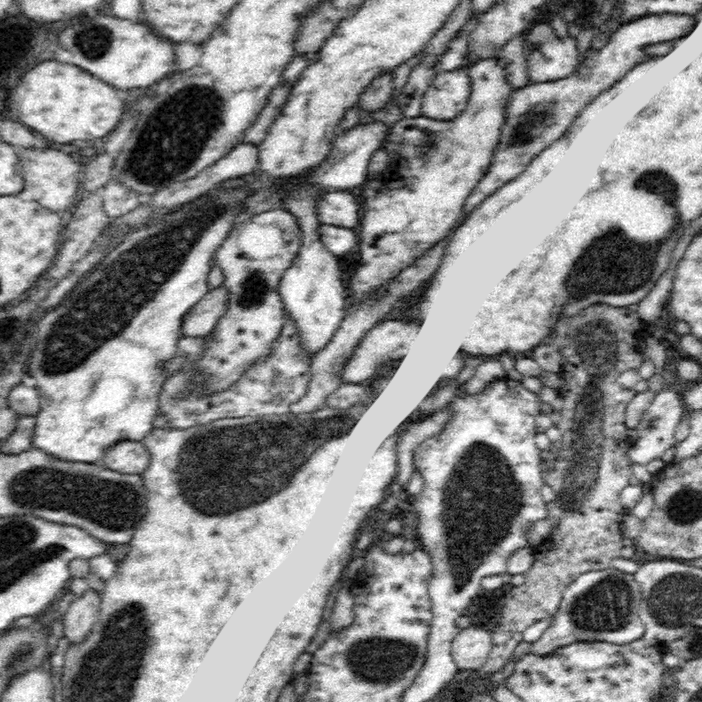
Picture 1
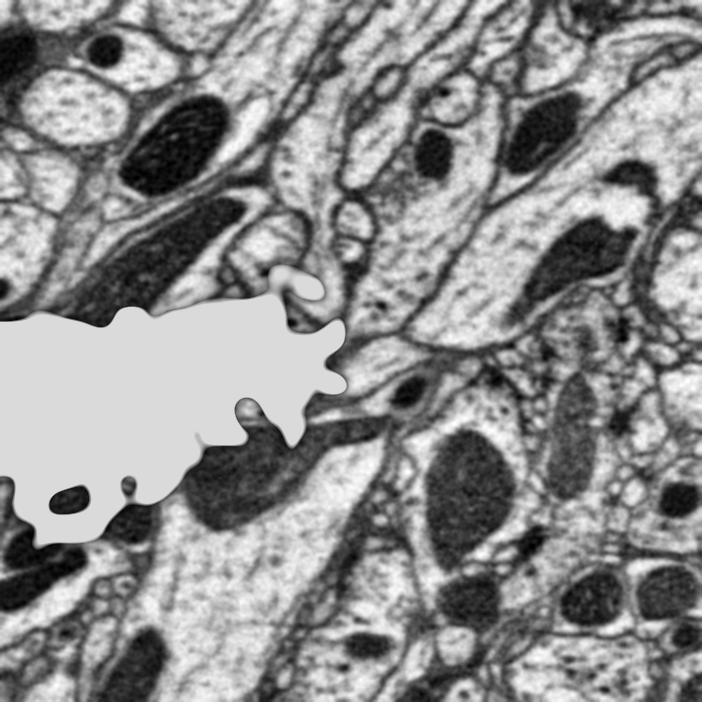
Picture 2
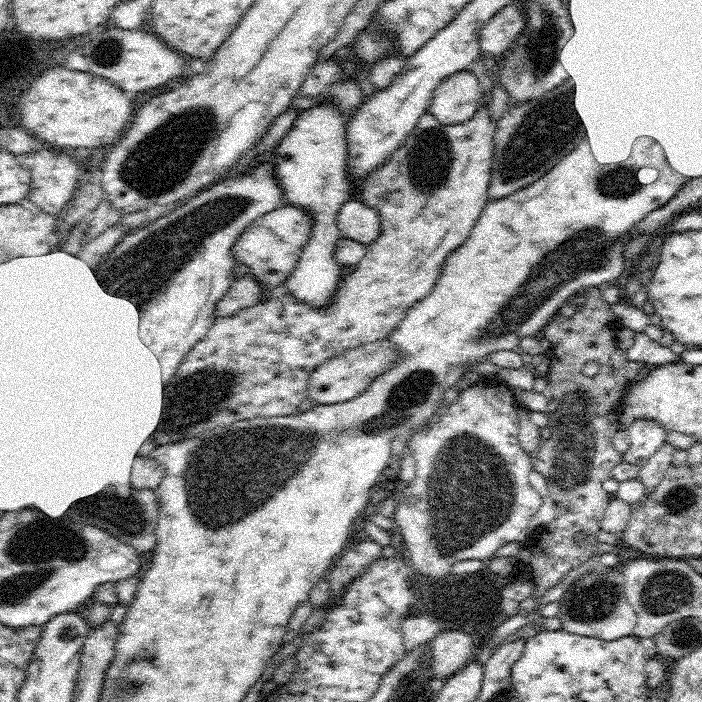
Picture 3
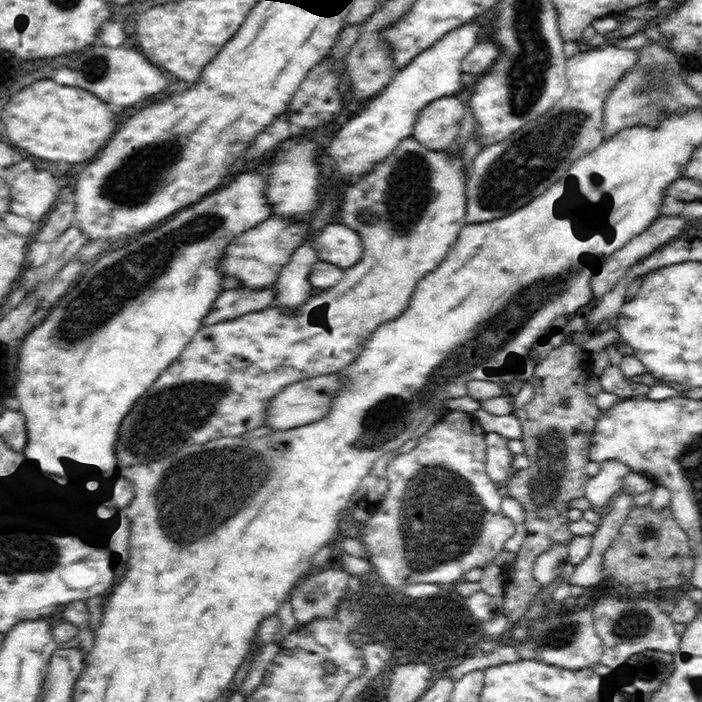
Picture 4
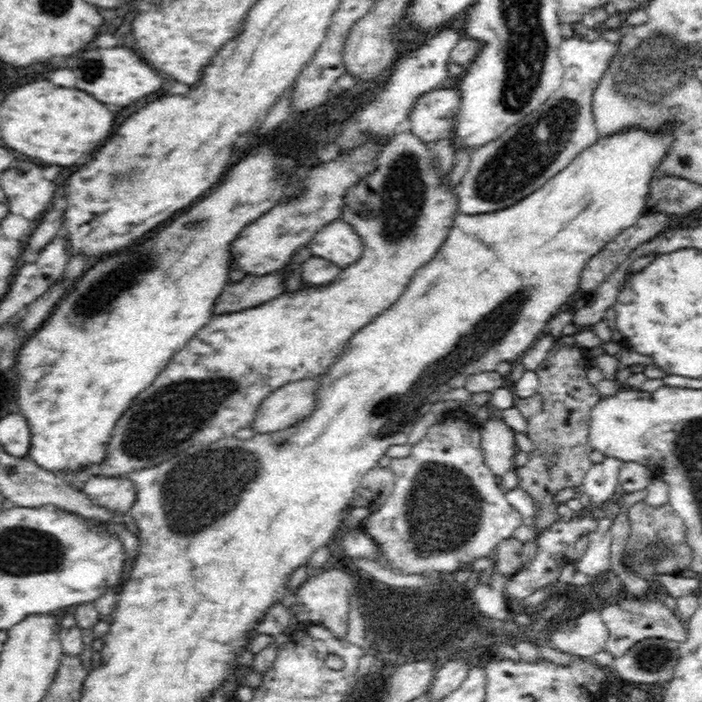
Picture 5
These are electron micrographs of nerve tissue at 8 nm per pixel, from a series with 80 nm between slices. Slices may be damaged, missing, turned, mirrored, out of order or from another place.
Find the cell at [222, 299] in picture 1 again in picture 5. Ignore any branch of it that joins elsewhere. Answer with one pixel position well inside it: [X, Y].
[253, 290]

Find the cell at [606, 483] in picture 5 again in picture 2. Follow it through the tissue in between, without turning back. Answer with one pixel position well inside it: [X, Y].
[648, 429]

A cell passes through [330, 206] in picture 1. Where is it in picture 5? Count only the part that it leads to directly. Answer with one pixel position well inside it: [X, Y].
[337, 242]

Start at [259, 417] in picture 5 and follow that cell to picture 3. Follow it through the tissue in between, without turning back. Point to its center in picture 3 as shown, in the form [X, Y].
[343, 378]

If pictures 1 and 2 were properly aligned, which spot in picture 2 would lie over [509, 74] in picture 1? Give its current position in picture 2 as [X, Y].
[516, 79]

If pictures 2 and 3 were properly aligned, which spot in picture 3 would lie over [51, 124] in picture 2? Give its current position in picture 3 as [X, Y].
[51, 124]

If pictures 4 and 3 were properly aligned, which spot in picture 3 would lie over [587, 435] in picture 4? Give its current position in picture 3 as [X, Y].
[614, 404]

